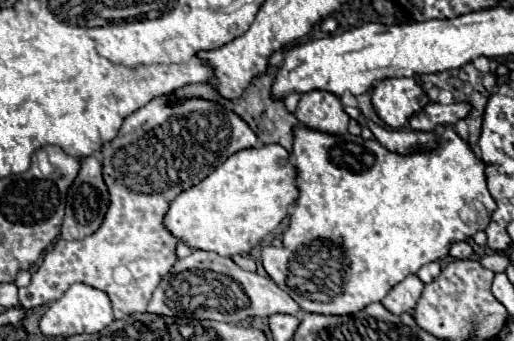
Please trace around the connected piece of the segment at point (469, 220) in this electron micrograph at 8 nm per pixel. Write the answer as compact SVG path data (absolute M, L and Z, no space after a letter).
M306 127L294 131L294 167L300 197L296 199L290 227L282 237L284 247L264 247L262 265L302 311L320 315L358 313L366 305L382 301L394 285L422 265L444 259L452 243L466 241L478 229L488 227L496 203L486 189L484 163L452 127L444 127L440 137L444 139L434 151L396 155L378 145L376 139L362 141L362 137L352 135L326 135Z

